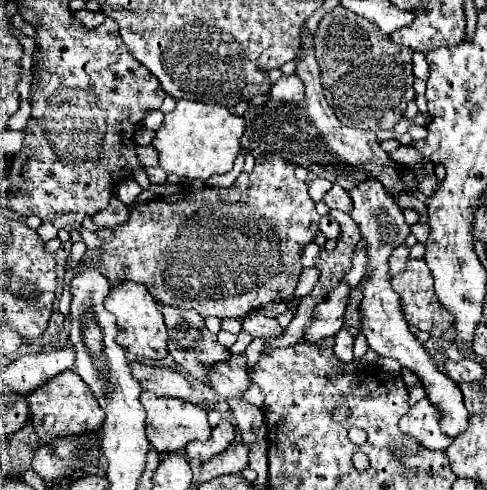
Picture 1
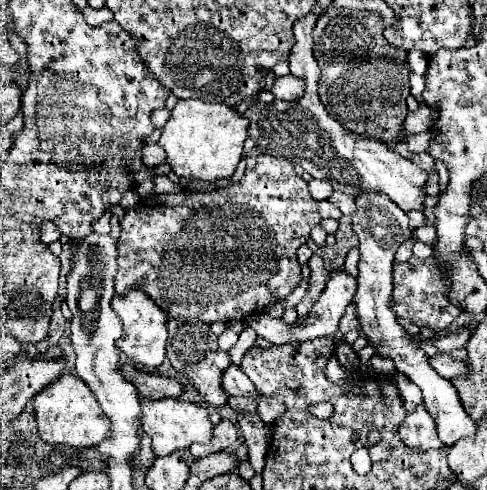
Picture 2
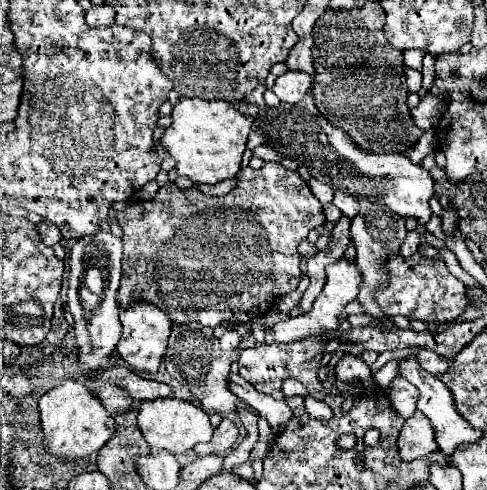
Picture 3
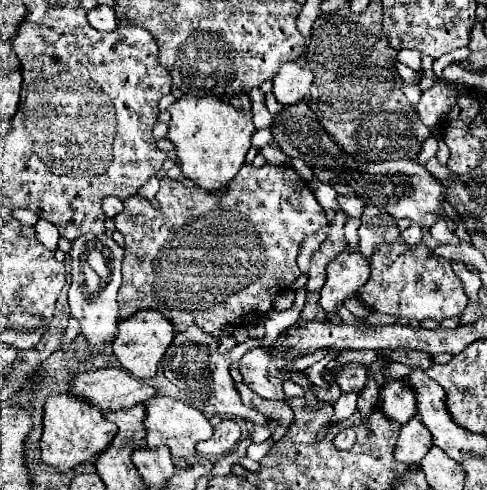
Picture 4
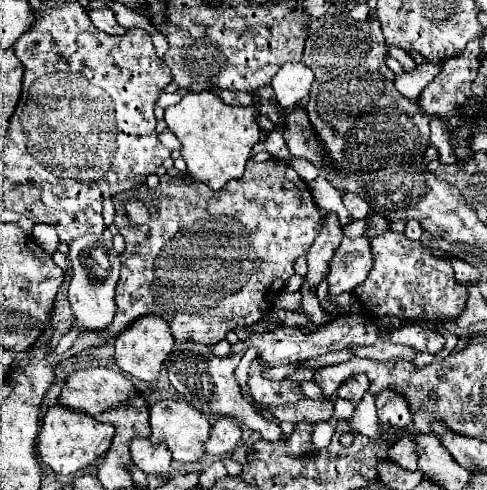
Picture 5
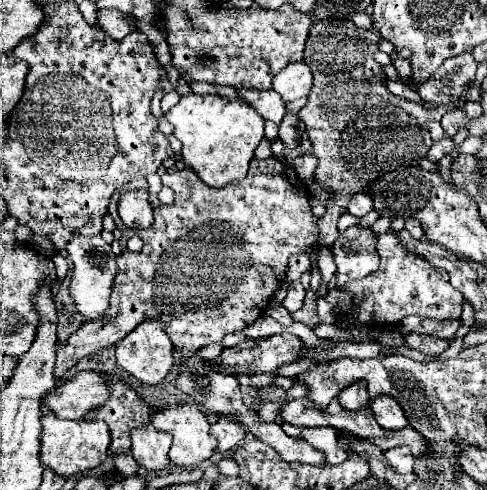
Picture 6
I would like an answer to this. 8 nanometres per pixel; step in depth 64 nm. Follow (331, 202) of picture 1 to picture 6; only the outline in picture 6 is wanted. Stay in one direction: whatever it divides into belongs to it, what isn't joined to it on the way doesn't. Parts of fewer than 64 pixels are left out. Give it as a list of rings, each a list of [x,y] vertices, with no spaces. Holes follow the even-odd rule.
[[[356,192],[356,194],[352,194],[346,210],[350,214],[354,214],[356,218],[362,218],[372,210],[372,198],[368,194],[364,194],[364,192]]]

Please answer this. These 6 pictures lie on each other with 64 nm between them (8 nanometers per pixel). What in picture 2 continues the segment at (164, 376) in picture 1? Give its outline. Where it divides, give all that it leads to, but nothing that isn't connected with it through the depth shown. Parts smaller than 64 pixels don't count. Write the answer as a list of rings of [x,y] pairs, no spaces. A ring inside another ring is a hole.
[[[124,364],[122,372],[138,388],[140,396],[148,396],[148,398],[166,398],[166,396],[178,398],[186,390],[184,384],[178,382],[176,378],[148,374],[148,372],[142,372],[142,370],[134,368],[132,364]]]

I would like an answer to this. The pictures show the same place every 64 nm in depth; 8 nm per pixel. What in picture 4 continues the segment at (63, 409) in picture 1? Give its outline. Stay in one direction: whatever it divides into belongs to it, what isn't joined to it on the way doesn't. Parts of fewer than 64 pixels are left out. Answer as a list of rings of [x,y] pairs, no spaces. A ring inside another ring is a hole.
[[[70,392],[50,394],[44,402],[44,434],[42,434],[42,458],[54,468],[70,470],[76,464],[90,460],[100,454],[114,438],[116,424],[108,422],[104,412],[80,396],[70,396]]]

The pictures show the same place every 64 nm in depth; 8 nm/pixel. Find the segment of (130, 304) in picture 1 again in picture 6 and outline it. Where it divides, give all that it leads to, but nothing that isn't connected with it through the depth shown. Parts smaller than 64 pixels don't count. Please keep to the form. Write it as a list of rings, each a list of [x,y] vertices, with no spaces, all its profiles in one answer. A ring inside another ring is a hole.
[[[144,320],[124,340],[120,340],[120,344],[116,346],[116,360],[118,360],[118,366],[122,366],[134,378],[138,378],[146,384],[158,384],[164,380],[164,376],[168,374],[168,370],[174,362],[172,352],[174,352],[174,346],[168,340],[168,334],[164,332],[164,328],[160,328],[160,322]]]

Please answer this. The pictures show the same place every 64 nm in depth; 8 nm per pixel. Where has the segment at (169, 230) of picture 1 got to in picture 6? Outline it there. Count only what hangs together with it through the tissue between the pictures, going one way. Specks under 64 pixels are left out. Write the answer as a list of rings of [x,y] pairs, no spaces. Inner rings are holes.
[[[252,160],[244,180],[232,182],[220,190],[208,188],[190,168],[178,170],[174,174],[164,174],[162,182],[164,186],[174,190],[174,202],[154,208],[154,222],[146,230],[126,228],[118,216],[118,200],[122,194],[116,192],[110,198],[110,216],[122,230],[122,254],[118,256],[118,274],[112,284],[110,308],[104,322],[82,324],[80,330],[76,330],[68,338],[68,346],[58,348],[54,368],[56,378],[62,378],[62,374],[86,354],[100,352],[106,346],[118,344],[128,332],[132,332],[132,328],[136,328],[146,318],[160,320],[172,344],[184,356],[192,356],[206,344],[220,342],[230,332],[244,330],[246,326],[256,322],[256,316],[260,316],[260,312],[266,312],[270,298],[288,272],[290,256],[308,252],[308,248],[318,238],[318,218],[312,214],[308,190],[306,186],[302,186],[298,176],[280,160]],[[130,236],[140,236],[144,240],[140,252],[130,252],[126,248]]]

